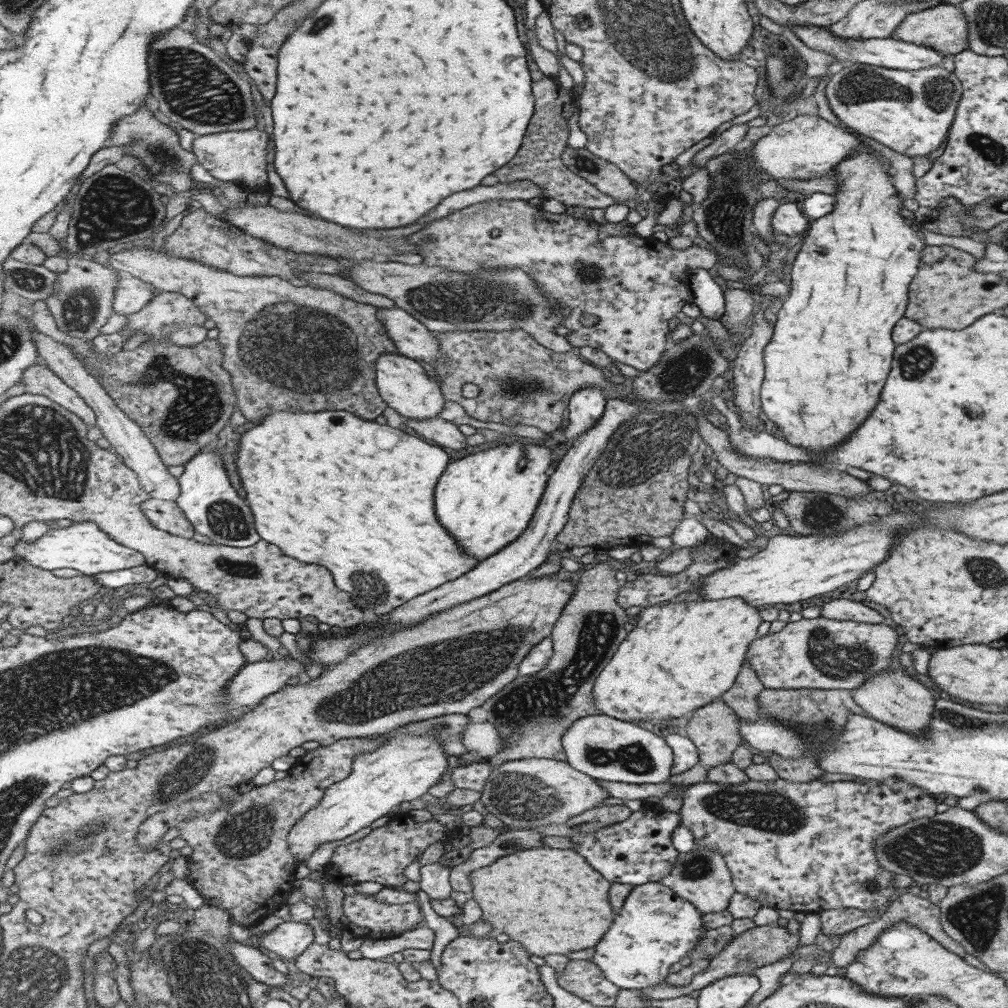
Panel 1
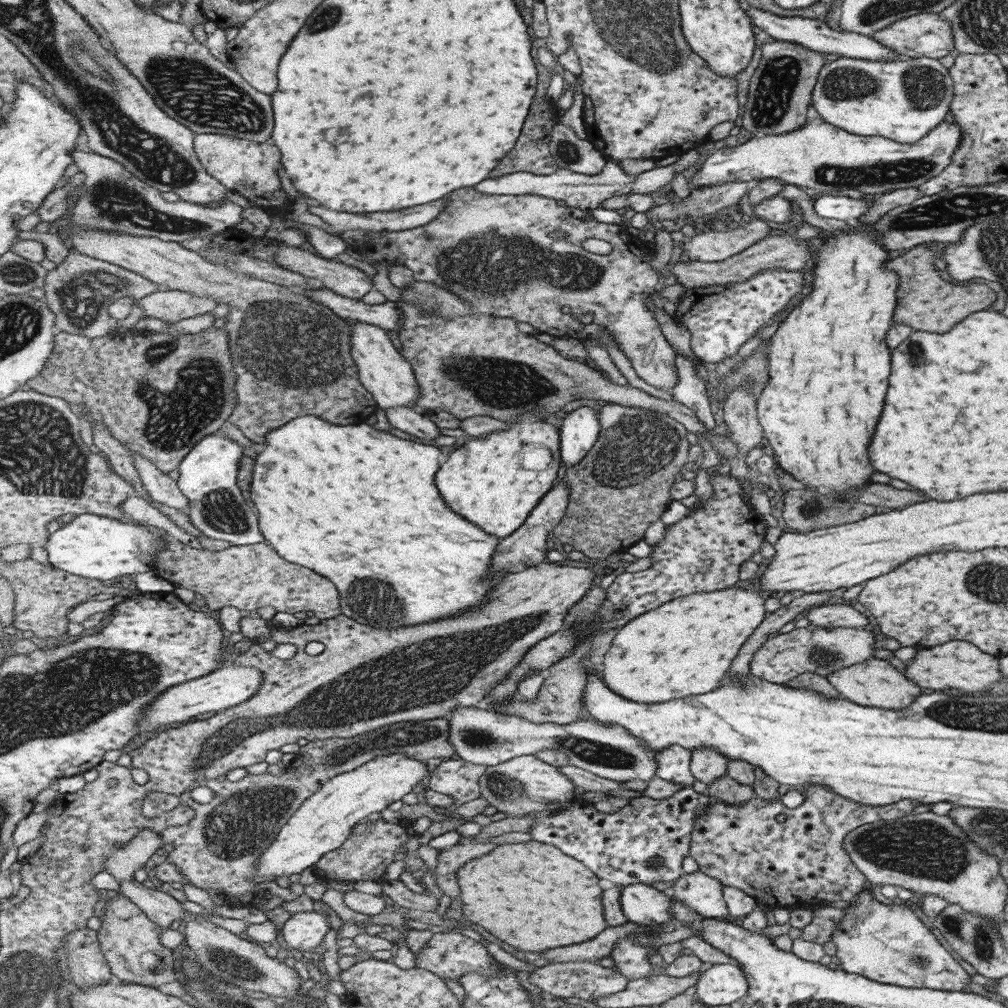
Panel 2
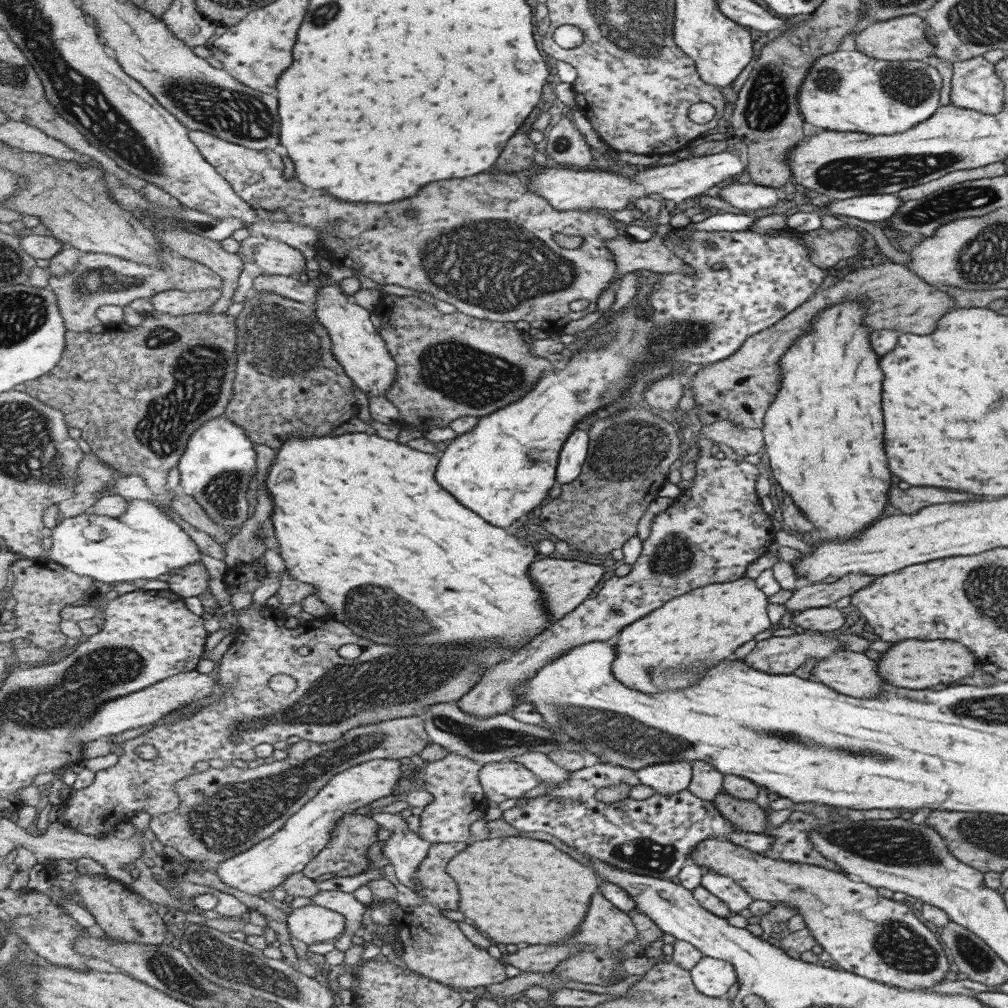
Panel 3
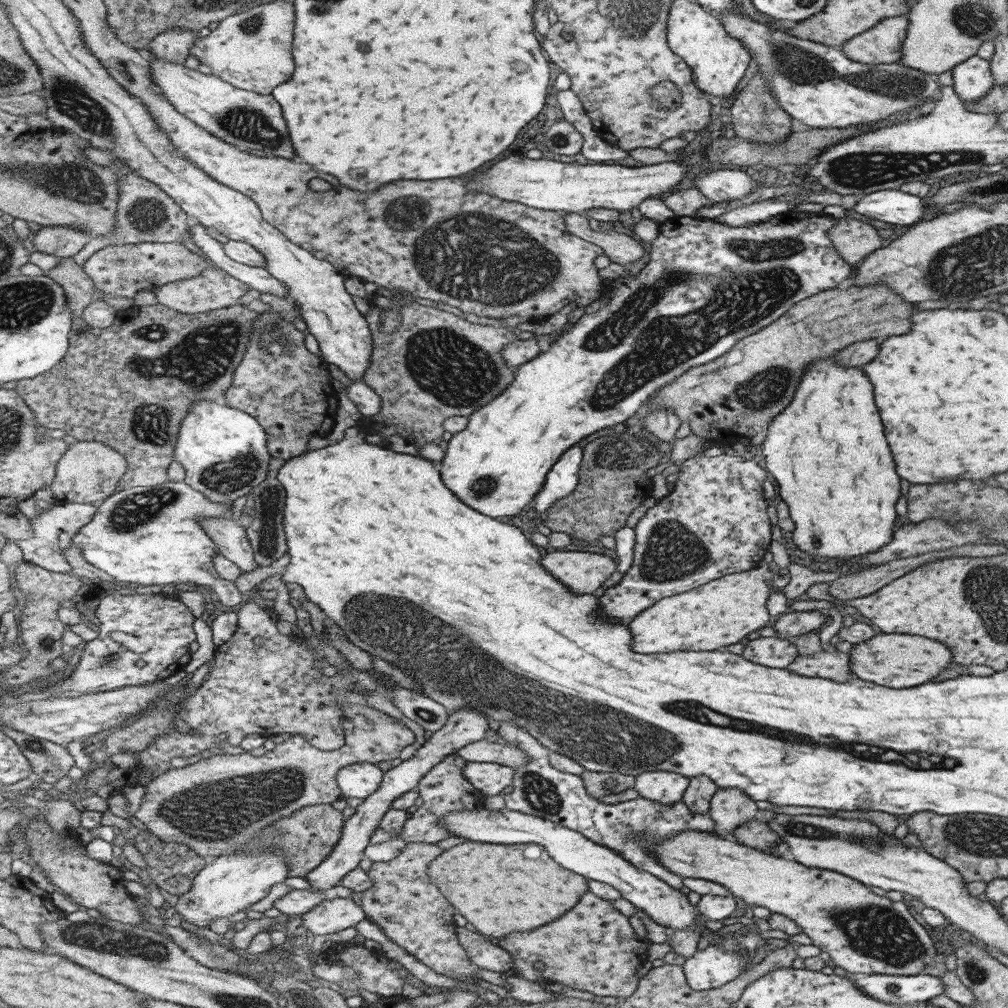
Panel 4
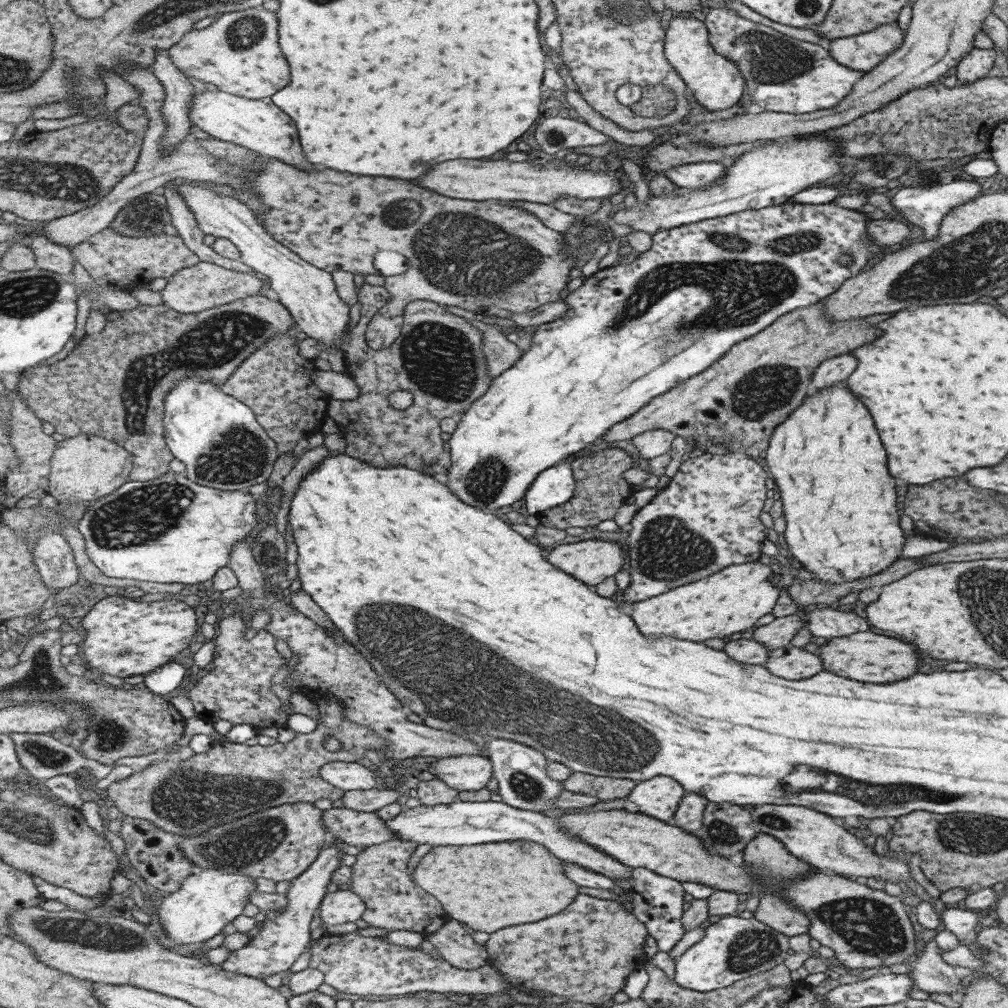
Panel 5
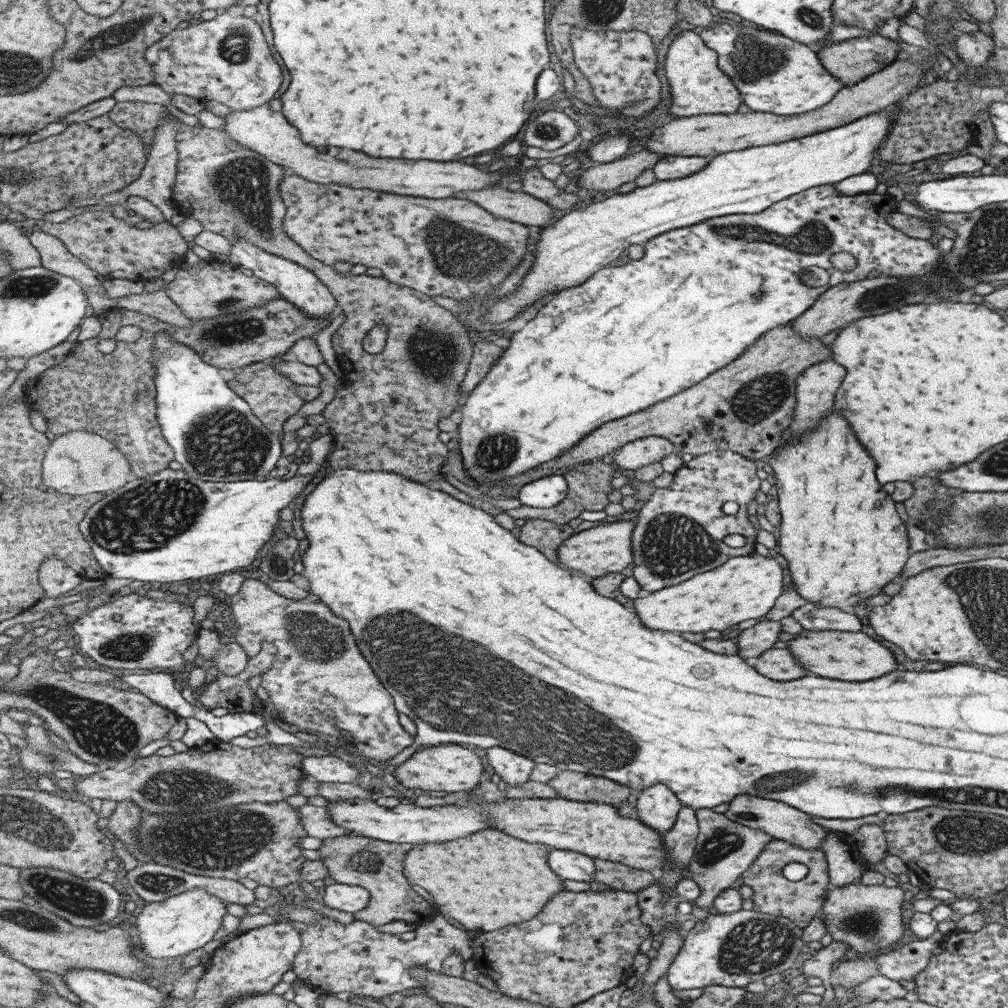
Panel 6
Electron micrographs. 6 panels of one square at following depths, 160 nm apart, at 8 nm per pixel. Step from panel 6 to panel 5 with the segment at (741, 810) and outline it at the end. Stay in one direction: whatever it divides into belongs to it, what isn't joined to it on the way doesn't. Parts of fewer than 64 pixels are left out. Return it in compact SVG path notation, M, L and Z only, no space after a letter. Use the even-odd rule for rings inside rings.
M762 804L753 807L750 817L756 832L775 837L784 844L784 848L792 854L791 856L817 871L829 869L837 875L860 880L876 876L885 882L894 883L910 876L909 864L888 856L876 855L873 849L871 851L865 847L854 833L849 833L847 829L841 827L836 818L823 813L802 806Z

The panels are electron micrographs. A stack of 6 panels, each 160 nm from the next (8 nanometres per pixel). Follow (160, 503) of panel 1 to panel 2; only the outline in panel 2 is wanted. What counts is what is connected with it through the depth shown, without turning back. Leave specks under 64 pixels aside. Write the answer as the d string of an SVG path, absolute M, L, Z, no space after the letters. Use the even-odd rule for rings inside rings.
M135 496L125 500L120 507L126 516L142 525L161 527L168 532L169 536L178 539L187 546L192 546L199 550L203 548L201 542L197 540L197 536L193 536L186 530L179 528L166 514L163 514L156 506L153 506L151 500Z

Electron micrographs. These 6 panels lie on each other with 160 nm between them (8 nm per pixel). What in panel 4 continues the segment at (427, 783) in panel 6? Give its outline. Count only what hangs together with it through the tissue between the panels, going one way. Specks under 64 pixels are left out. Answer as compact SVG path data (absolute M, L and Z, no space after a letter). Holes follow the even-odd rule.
M468 762L464 775L470 783L485 795L497 796L511 786L516 769L507 765L492 762Z

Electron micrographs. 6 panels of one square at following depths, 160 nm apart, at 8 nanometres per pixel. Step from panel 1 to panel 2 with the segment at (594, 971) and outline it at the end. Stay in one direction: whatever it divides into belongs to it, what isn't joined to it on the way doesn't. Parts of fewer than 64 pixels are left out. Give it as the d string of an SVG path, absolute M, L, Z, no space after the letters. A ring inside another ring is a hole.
M576 960L575 962L545 965L533 971L528 977L528 982L538 986L548 997L569 998L569 996L575 996L583 1000L596 1002L599 997L617 994L625 990L630 980L621 975L615 967L606 968L595 962Z

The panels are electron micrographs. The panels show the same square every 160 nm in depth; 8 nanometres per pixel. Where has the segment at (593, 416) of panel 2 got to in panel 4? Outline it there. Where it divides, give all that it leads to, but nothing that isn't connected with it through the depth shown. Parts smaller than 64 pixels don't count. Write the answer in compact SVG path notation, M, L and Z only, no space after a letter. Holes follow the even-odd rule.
M576 444L554 464L550 474L547 475L546 483L543 485L542 490L534 498L534 510L537 512L536 519L556 502L567 498L576 491L580 483L583 457L584 448Z

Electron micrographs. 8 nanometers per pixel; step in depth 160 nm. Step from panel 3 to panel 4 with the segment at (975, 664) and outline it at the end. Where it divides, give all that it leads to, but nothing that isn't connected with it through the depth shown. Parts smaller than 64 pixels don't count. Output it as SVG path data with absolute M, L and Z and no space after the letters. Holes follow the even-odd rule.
M881 634L862 640L853 645L849 652L850 672L853 677L887 688L909 688L915 684L923 684L937 676L939 670L951 662L951 654L947 648L935 640L927 640L921 636L903 636L903 634Z

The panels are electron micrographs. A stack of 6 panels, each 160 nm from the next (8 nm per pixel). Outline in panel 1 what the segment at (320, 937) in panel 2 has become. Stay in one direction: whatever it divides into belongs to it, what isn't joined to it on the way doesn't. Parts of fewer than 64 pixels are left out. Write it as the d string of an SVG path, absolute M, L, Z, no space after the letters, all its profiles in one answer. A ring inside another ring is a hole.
M287 920L271 932L255 935L259 948L279 958L300 957L313 943L315 930L309 924Z

